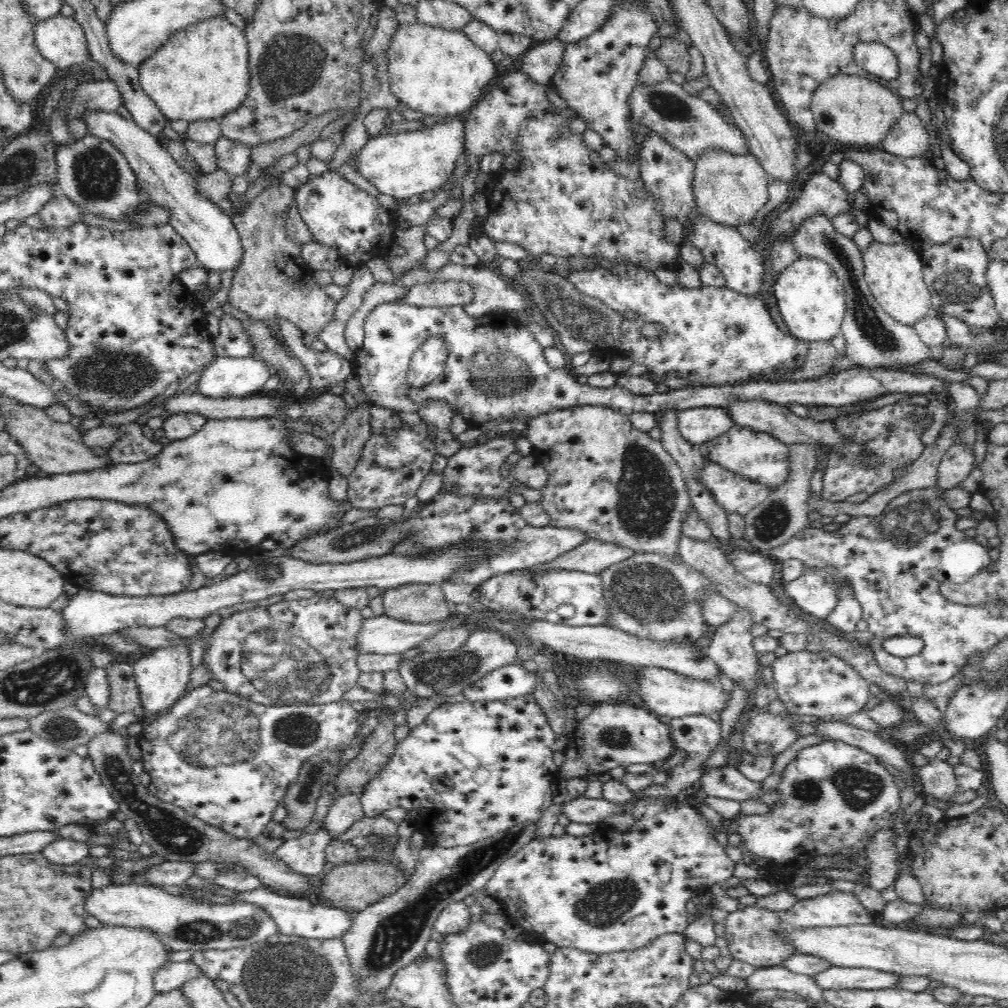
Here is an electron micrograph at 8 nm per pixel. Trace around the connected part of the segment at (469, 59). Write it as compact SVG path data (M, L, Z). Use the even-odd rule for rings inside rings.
M419 22L399 24L390 42L387 70L392 93L400 105L404 104L413 111L420 111L427 116L465 116L479 102L478 98L480 98L484 86L496 76L496 68L491 56L484 50L477 48L463 30L444 30Z

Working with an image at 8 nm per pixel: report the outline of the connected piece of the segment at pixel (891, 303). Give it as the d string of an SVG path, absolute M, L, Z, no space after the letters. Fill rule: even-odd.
M874 240L863 252L865 279L878 304L901 324L914 326L932 312L920 255L908 242L884 244Z

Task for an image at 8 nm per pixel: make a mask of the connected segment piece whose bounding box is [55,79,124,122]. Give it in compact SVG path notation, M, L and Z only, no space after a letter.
M108 80L93 81L79 84L74 90L70 106L66 110L58 110L64 121L82 119L83 115L91 111L104 113L117 113L120 107L124 107L124 97L120 97L120 91L116 83Z

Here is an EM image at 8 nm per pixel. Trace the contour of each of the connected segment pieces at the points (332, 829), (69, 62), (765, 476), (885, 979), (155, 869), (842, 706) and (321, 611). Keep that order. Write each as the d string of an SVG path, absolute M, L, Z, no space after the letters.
M350 792L350 794L344 794L334 800L334 804L330 806L325 817L323 828L336 839L340 834L344 834L349 826L364 816L360 794Z
M62 14L37 21L34 26L34 42L41 56L54 64L58 69L78 69L81 65L92 63L87 46L87 38L82 25L73 17Z
M734 425L728 432L696 446L708 461L724 465L729 471L742 475L748 480L778 488L788 478L790 461L789 446L768 432L760 432L748 427Z
M832 965L828 970L813 975L816 984L823 990L880 990L897 987L898 974L882 972L873 968L852 968Z
M167 860L150 866L144 875L150 886L184 886L186 880L194 875L194 863Z
M832 651L790 652L778 657L771 666L776 682L777 698L791 714L806 714L806 716L818 716L820 719L844 721L850 714L860 712L870 698L868 680Z
M312 596L312 598L303 600L292 600L291 602L281 601L273 606L258 607L251 610L244 610L244 612L236 612L221 620L218 627L216 627L208 638L208 647L204 648L203 665L200 668L208 668L212 679L216 679L225 685L225 690L232 692L242 698L250 698L251 701L258 702L258 704L328 704L342 700L342 694L348 692L351 688L357 685L358 678L362 671L358 669L356 660L358 655L362 654L359 650L359 642L357 642L357 634L362 628L363 622L366 618L362 617L360 611L356 608L346 607L336 598L322 598L322 596Z

